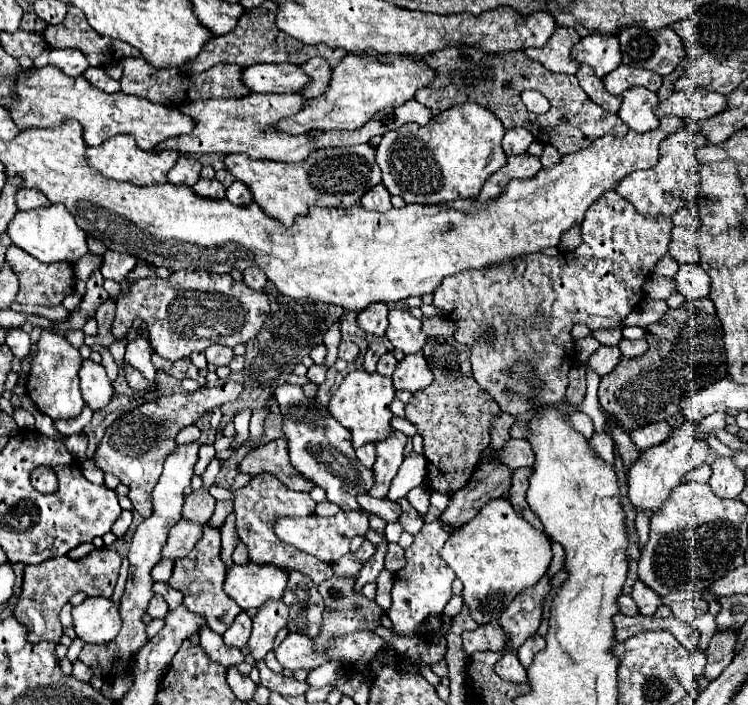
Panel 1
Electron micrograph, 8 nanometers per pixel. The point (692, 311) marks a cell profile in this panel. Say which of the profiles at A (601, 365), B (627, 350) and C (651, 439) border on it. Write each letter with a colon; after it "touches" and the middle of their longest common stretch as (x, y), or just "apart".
A: touches (613, 369)
B: touches (639, 355)
C: touches (647, 425)

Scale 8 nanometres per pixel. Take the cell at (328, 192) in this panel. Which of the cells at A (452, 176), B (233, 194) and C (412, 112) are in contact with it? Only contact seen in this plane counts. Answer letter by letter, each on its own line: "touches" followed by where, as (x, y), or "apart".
A: touches (378, 166)
B: touches (246, 188)
C: touches (295, 161)

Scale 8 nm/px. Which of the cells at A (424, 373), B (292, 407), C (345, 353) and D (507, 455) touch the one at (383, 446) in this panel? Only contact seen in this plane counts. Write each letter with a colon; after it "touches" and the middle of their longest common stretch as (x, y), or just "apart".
A: apart
B: touches (374, 480)
C: apart
D: apart

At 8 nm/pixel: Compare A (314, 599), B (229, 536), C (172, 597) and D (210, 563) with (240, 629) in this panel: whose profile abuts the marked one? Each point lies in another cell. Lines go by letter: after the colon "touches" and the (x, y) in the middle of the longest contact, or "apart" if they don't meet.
A: apart
B: apart
C: apart
D: touches (231, 623)

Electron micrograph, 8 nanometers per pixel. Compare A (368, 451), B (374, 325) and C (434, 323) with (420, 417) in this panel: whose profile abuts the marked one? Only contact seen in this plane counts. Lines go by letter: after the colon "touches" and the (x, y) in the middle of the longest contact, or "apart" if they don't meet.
A: apart
B: apart
C: touches (440, 336)

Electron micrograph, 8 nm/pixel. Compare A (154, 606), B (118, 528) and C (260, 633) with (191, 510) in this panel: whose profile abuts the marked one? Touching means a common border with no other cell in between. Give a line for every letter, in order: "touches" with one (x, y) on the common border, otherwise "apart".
A: apart
B: apart
C: apart

